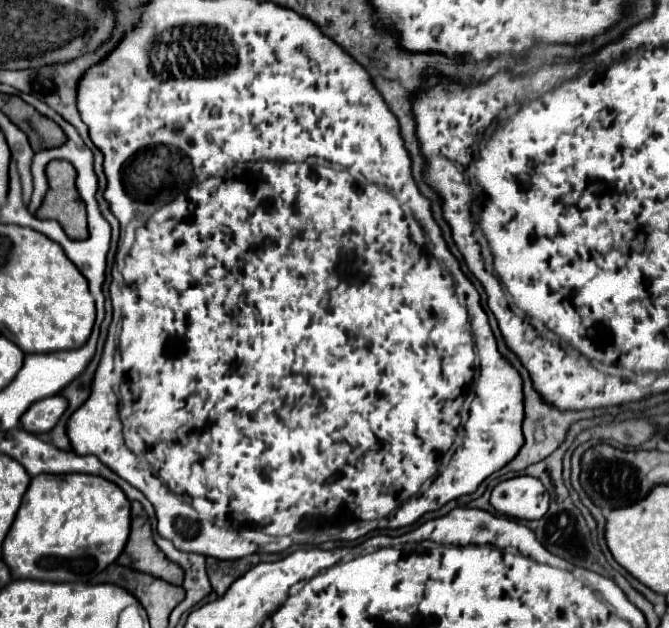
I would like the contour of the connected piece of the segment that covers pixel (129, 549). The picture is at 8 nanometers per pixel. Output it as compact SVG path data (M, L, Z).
M132 502L132 532L124 548L124 556L128 556L128 566L140 572L164 578L170 584L184 582L184 570L176 562L168 560L162 550L158 550L152 538L150 518L144 514L140 502Z

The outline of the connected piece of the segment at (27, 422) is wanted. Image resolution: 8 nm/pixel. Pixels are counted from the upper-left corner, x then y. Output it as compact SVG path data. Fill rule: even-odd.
M64 396L44 398L40 402L34 402L28 408L28 414L24 414L20 424L24 430L28 430L32 434L50 432L58 424L58 420L66 412L66 408L68 408L68 400Z

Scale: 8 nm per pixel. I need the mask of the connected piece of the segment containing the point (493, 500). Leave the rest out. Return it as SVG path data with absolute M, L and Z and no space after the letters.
M514 476L500 482L490 496L490 504L510 518L538 520L548 512L548 490L538 478Z

